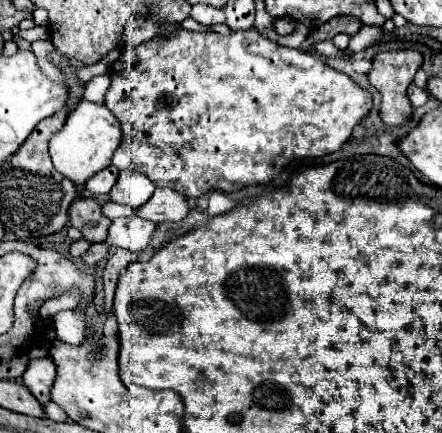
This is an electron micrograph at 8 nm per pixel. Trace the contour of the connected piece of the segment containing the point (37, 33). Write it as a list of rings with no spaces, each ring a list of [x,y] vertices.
[[[35,26],[29,30],[20,30],[19,35],[21,38],[33,43],[36,40],[45,39],[46,35],[50,34],[46,28]]]

